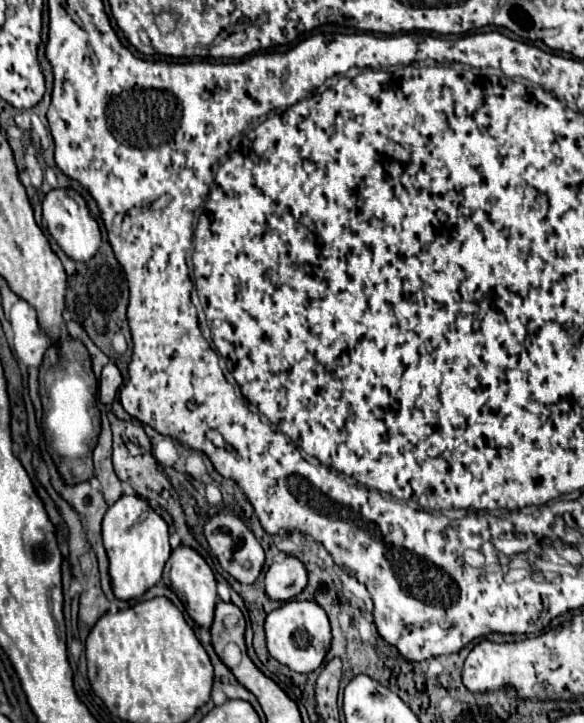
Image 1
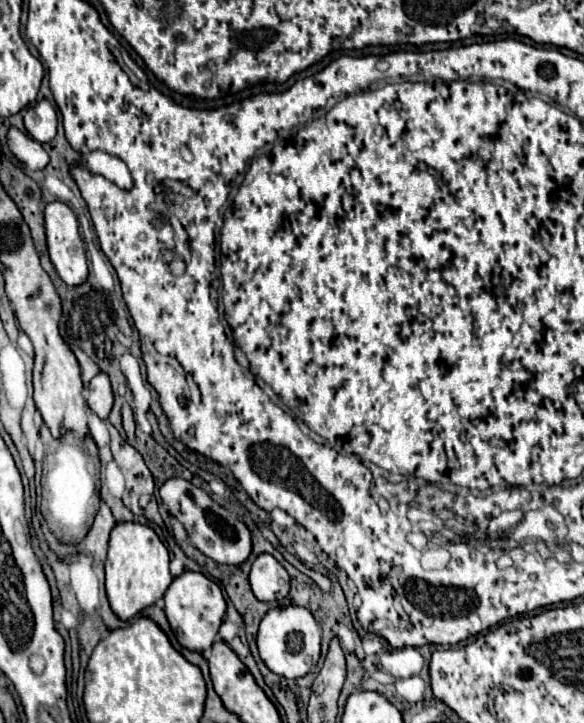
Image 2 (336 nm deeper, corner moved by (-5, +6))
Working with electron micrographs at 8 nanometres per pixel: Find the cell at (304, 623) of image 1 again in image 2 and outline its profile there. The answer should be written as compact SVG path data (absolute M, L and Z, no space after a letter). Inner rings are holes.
M301 606L269 610L263 616L257 632L257 646L261 660L271 672L283 678L305 676L319 662L319 642L321 642L321 626L313 618L313 614Z

